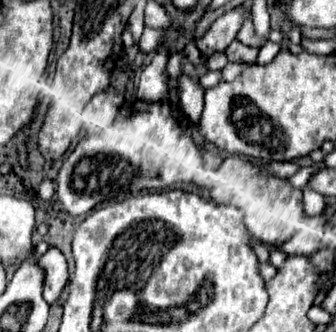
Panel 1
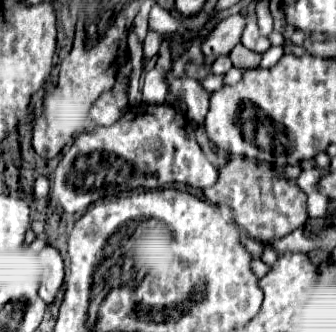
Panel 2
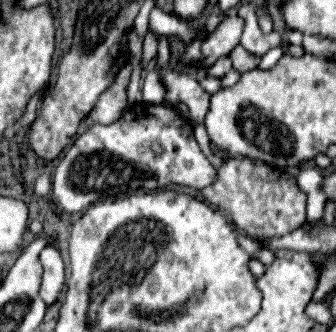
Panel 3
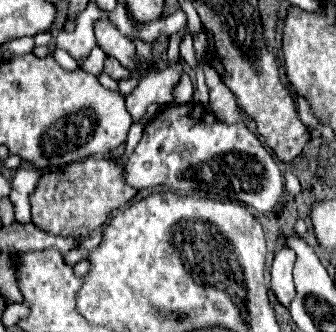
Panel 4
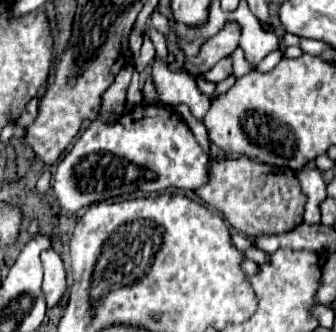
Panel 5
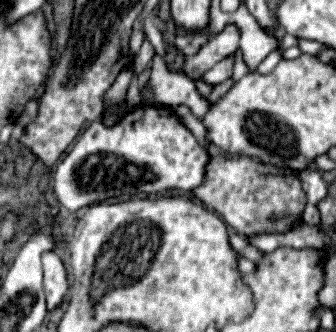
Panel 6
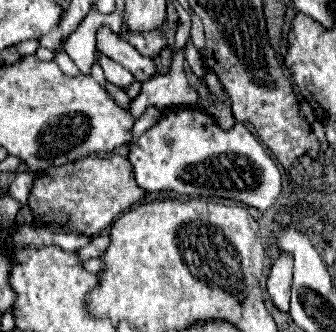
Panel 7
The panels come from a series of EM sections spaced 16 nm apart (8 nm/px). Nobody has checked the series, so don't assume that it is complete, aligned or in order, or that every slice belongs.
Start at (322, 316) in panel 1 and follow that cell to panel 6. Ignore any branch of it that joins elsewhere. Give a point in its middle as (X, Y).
(327, 317)

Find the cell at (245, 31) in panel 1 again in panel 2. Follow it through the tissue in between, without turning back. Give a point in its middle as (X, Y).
(252, 38)

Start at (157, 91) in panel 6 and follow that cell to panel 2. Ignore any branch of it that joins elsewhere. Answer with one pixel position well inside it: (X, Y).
(181, 89)

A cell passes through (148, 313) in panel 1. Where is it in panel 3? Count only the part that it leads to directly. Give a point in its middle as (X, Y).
(162, 263)

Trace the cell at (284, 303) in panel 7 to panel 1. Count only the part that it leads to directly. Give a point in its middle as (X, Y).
(54, 263)

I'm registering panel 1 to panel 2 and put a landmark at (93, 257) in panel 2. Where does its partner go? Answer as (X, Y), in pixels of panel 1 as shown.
(97, 260)

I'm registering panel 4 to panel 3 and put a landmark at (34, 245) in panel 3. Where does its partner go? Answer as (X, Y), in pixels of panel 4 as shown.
(301, 245)

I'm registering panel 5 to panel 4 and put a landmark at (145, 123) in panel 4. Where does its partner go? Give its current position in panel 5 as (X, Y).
(190, 123)

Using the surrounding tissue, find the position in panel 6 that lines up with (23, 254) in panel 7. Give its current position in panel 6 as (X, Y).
(312, 254)

